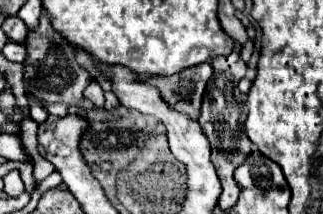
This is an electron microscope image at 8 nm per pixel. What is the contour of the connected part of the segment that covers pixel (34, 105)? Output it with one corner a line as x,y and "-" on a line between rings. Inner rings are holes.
31,100
29,102
29,114
31,114
31,118
37,122
37,124
41,124
41,122
45,122
47,120
47,110
45,110
45,106
43,106
43,102
41,100

